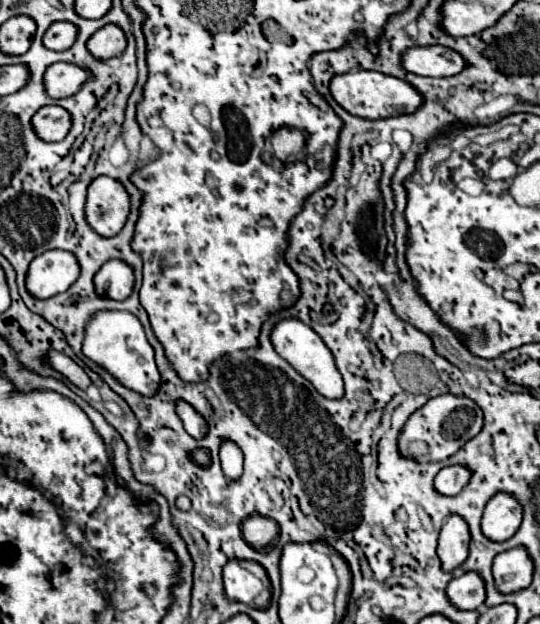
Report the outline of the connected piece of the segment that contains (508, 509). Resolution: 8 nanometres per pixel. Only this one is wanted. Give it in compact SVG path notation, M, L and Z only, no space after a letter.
M497 494L485 506L481 518L481 532L491 542L505 542L517 532L521 524L521 516L523 516L521 504L513 500L513 496Z

